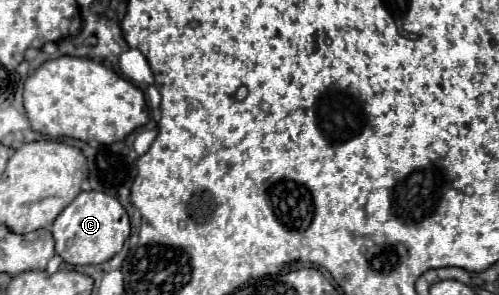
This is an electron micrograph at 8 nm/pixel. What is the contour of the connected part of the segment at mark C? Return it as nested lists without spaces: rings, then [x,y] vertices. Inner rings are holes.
[[[80,192],[70,206],[66,206],[52,224],[56,240],[56,254],[72,266],[102,264],[118,254],[124,240],[130,236],[130,220],[124,206],[104,192]]]

